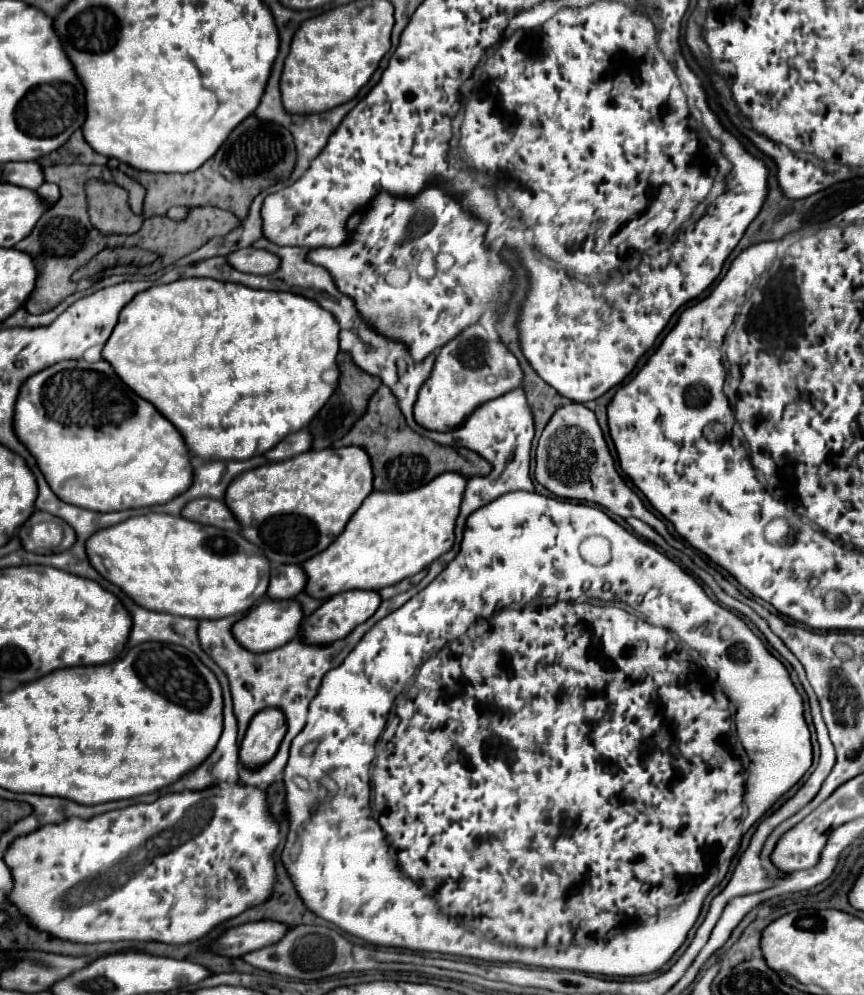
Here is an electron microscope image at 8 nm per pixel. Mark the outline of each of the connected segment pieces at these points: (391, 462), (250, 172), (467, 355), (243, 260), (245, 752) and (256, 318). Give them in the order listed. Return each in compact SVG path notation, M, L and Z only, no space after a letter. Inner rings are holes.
M379 386L379 390L369 398L367 412L353 424L353 428L337 440L333 446L347 446L355 444L365 448L373 464L373 486L381 492L407 492L419 486L425 486L433 478L443 472L457 472L465 478L473 476L487 476L491 472L491 464L483 460L479 454L465 450L465 448L437 448L429 440L423 440L415 434L403 420L403 414L397 406L395 396L387 386ZM421 442L421 444L419 444Z
M255 116L245 118L231 136L223 142L217 156L211 158L207 164L197 168L189 174L153 174L131 168L120 163L118 168L132 179L136 180L147 190L144 199L145 210L143 216L165 216L171 206L217 206L231 210L239 220L247 216L249 204L253 196L261 190L287 180L295 166L295 144L293 136L287 128L277 124L259 122Z
M481 324L469 326L455 340L451 340L447 346L443 346L439 350L439 356L435 360L435 368L431 372L431 380L427 380L423 384L423 388L419 390L419 396L415 402L415 422L419 426L423 426L427 430L435 430L435 432L453 430L467 420L467 414L471 414L471 410L475 410L483 402L489 402L491 398L497 398L501 394L507 394L507 392L519 388L521 382L523 382L523 372L519 368L519 362L501 344L499 336L487 332Z
M247 246L235 254L227 256L227 262L239 272L245 274L271 274L279 266L279 258L267 250L257 250L253 246Z
M279 708L261 710L249 724L241 742L241 764L257 768L277 754L277 748L287 732L285 714Z
M181 278L171 284L163 286L151 286L145 292L139 292L133 302L125 306L125 310L119 316L119 322L105 342L101 356L113 366L115 374L131 388L135 390L141 398L147 398L183 436L187 448L199 456L199 458L209 458L209 460L247 460L253 456L261 456L273 446L277 446L283 438L287 438L293 432L303 430L315 414L325 406L325 402L331 398L331 394L337 388L337 352L339 352L339 324L335 324L335 318L327 314L317 302L311 302L309 298L297 296L293 292L263 292L255 288L247 288L243 284L233 284L233 282L219 282L211 278ZM333 368L333 384L325 378L325 374L331 374Z

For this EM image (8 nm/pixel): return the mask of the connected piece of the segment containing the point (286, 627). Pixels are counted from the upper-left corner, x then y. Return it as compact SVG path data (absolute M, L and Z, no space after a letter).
M265 600L255 608L251 608L239 622L235 622L231 632L235 634L235 640L251 652L275 650L277 646L283 646L297 636L301 620L303 612L295 600Z

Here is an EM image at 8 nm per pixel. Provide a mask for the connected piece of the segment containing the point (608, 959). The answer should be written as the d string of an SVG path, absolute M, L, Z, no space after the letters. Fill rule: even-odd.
M509 492L495 502L475 510L465 524L463 540L459 554L449 562L449 566L417 596L413 596L407 604L403 604L399 610L391 612L387 618L375 624L351 650L351 654L343 660L339 668L333 668L323 678L323 684L319 688L319 694L313 698L309 706L309 718L307 726L301 730L301 734L291 744L291 756L285 766L285 790L287 790L287 808L289 808L289 820L291 830L287 836L287 846L283 852L283 862L287 872L291 874L295 888L299 896L303 898L305 906L315 912L317 916L325 918L327 922L333 922L341 930L363 938L365 942L377 944L377 946L393 946L393 948L409 948L415 952L439 952L439 954L453 954L453 956L467 956L467 958L479 958L489 962L519 962L529 966L543 966L543 968L555 968L555 966L581 966L581 972L585 974L601 974L601 976L645 976L657 972L685 942L687 932L693 928L699 912L701 912L701 900L707 894L693 894L699 886L711 886L713 882L723 880L721 876L727 874L729 862L739 850L741 836L775 804L775 800L785 794L811 766L813 750L809 740L809 728L803 718L803 700L799 692L795 690L787 668L763 646L763 642L749 630L749 626L731 610L715 604L705 590L687 574L683 572L675 562L671 562L665 554L661 554L655 546L649 542L637 538L633 532L619 526L615 520L611 520L603 510L587 506L587 504L573 504L568 500L558 500L537 494L537 492ZM591 534L601 534L611 540L613 544L613 558L605 566L591 566L579 556L579 544L583 538ZM557 570L561 570L565 578L557 578ZM737 748L745 750L745 756L749 760L747 772L743 768L741 756ZM371 776L373 776L373 808L371 808ZM299 842L299 854L295 860L289 856L289 848ZM691 898L691 906L685 904L685 900Z

